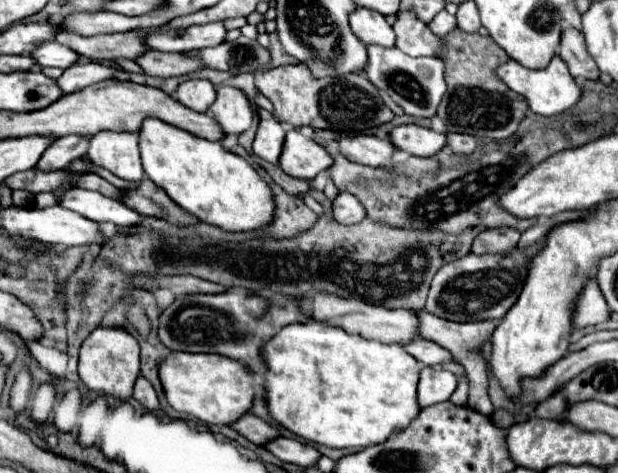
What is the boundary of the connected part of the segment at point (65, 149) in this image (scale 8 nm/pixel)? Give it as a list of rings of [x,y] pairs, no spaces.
[[[70,134],[64,138],[58,138],[56,144],[52,144],[46,152],[44,158],[40,158],[38,168],[42,172],[50,172],[50,170],[62,170],[68,166],[68,162],[86,156],[88,152],[88,138],[86,136],[78,136],[78,134]]]

